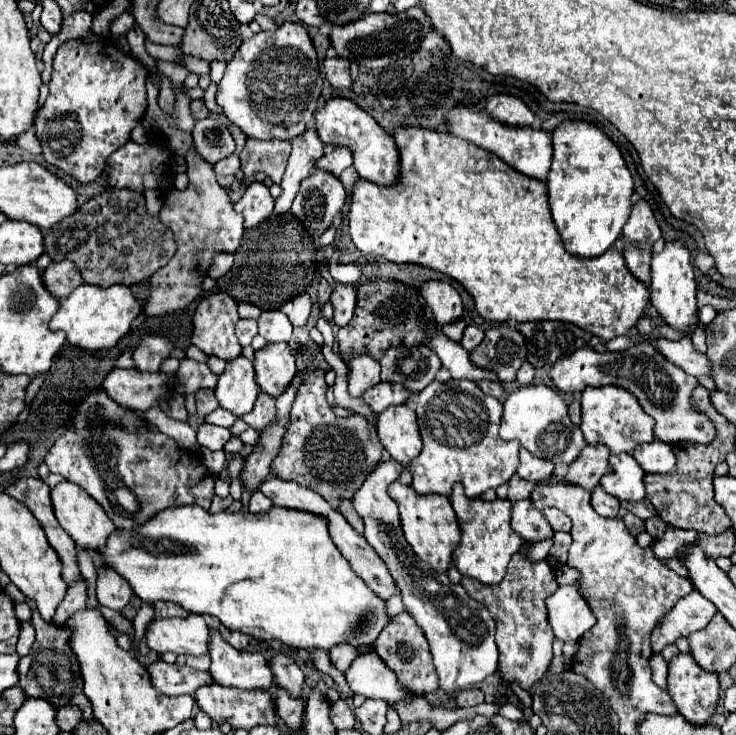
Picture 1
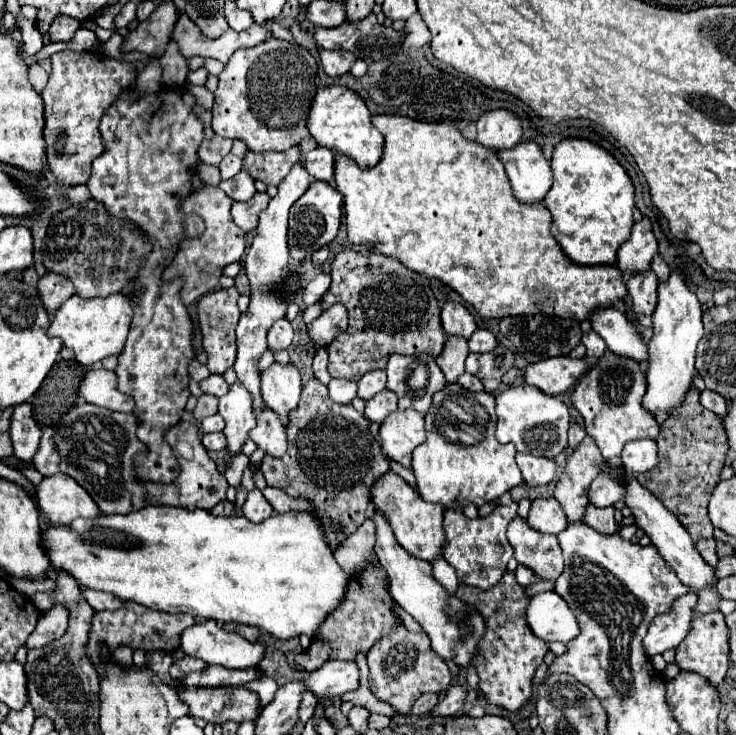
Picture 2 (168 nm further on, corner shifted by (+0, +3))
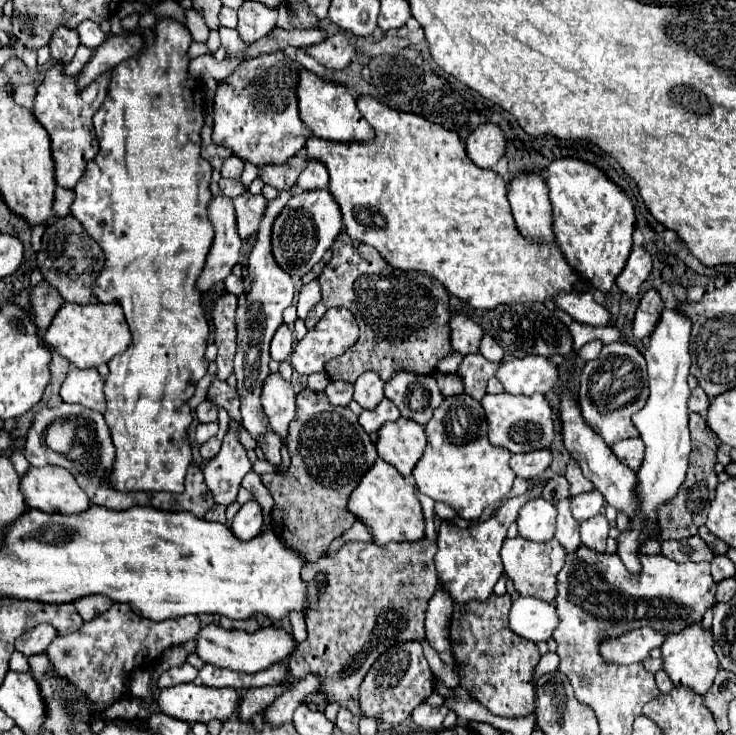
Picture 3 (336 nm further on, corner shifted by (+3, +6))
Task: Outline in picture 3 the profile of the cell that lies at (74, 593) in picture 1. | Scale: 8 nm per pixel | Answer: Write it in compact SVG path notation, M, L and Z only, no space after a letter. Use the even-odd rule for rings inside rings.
M40 624L40 626L28 630L26 634L22 634L22 638L18 638L16 650L22 652L24 656L42 654L56 636L58 636L58 630L56 630L54 626L50 626L50 624Z

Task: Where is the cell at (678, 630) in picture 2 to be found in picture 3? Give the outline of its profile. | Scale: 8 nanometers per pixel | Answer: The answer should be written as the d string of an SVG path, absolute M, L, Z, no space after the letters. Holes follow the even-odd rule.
M650 626L636 628L622 638L606 640L602 646L602 656L606 660L614 660L618 664L634 664L648 658L650 650L660 648L664 644L666 636L658 630L652 630Z

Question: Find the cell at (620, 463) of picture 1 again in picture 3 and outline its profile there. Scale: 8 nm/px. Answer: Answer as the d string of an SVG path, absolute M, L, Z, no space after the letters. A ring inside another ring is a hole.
M594 488L590 492L582 492L582 494L574 496L570 508L574 512L574 518L578 522L582 522L586 518L592 518L592 516L600 514L602 508L604 508L604 504L606 504L606 498L602 494L598 494L598 490Z

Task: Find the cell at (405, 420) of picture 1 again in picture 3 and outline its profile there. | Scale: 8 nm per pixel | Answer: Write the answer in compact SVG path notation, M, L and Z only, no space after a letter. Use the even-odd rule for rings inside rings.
M398 418L394 422L386 422L378 430L376 450L380 458L392 464L402 476L410 476L412 468L422 456L426 448L424 426L412 422L410 418Z

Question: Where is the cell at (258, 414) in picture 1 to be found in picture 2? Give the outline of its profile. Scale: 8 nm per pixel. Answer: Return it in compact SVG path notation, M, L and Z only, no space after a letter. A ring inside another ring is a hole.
M265 409L257 417L257 425L255 425L255 429L251 429L249 439L253 439L257 443L257 447L263 449L271 457L283 457L287 451L285 427L283 427L281 419L269 409Z

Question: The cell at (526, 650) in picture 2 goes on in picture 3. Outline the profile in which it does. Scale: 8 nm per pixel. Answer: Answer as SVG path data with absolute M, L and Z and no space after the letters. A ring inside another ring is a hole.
M508 592L504 596L490 594L490 598L484 602L474 600L464 604L454 604L454 612L450 620L450 644L460 672L460 688L464 688L474 700L478 700L496 716L526 716L536 710L532 674L534 674L534 666L540 660L540 652L534 642L526 638L518 638L518 634L510 630L508 626L510 606L512 606L512 598Z

